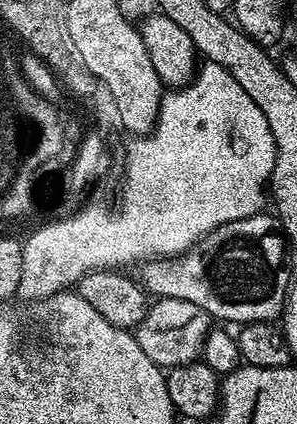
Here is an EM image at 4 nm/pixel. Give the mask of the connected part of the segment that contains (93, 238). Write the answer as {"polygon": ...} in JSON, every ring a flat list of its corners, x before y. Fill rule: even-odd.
{"polygon":[[205,61,188,85,166,92,161,98,161,110,153,132,134,136,130,141,133,142,125,153,125,182,121,185,121,202,117,209,104,209,101,205,93,205,90,209,82,207,72,215,62,216,62,221,39,226,29,238,24,238,21,247,23,271,19,275,16,292,22,302,41,301,44,297,68,290,76,286,84,273,91,273,95,269,129,267,125,265,136,266,146,261,180,257,212,229,218,229,223,223,231,223,235,219,247,219,266,208,267,186,277,165,277,148,271,127,267,127,267,119,263,119,263,111,255,107,251,95,247,95,247,91,243,91,243,87,239,87,239,83,235,83,235,79,231,79,231,75,214,61],[191,151,195,155,205,151,205,165,213,161,219,173,223,167,227,167,227,175,221,173,221,179,231,179,231,191,235,181,235,191,239,191,239,201,235,199,235,205,189,209,185,201,185,161,189,159],[189,211,195,211,195,217,189,217]]}

